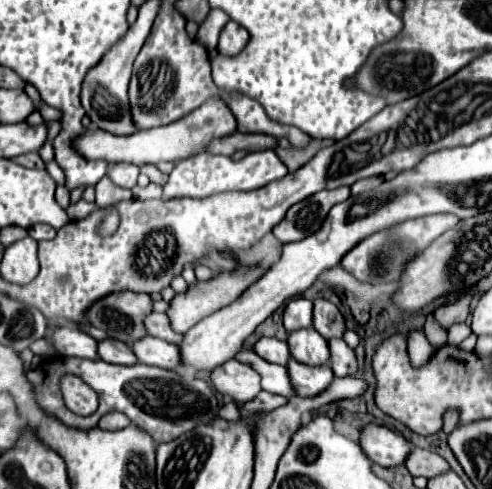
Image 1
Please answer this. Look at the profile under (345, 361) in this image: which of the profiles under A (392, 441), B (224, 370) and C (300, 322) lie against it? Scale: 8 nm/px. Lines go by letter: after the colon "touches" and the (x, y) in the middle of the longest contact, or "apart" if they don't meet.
A: apart
B: apart
C: apart

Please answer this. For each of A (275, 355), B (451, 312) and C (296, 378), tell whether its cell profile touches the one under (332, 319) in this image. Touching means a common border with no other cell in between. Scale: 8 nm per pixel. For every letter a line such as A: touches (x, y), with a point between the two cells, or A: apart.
A: apart
B: apart
C: apart

